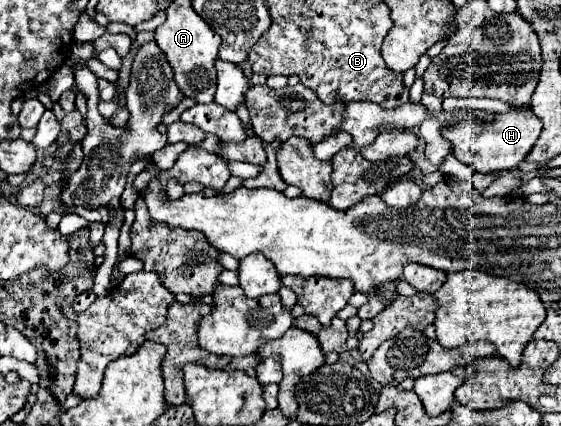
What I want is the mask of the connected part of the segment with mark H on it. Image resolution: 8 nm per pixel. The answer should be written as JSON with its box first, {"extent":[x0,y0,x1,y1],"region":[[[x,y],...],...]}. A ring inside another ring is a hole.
{"extent":[440,105,542,173],"region":[[[510,105],[512,109],[508,113],[494,115],[492,123],[480,123],[474,119],[464,119],[464,123],[442,127],[440,135],[454,143],[454,157],[458,161],[470,165],[478,173],[498,173],[498,171],[510,171],[518,167],[520,161],[526,159],[528,151],[534,147],[534,143],[542,131],[542,121],[534,115],[530,105]],[[484,133],[484,139],[480,135]]]}

